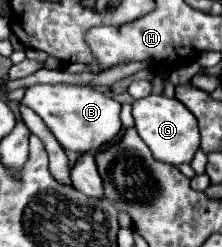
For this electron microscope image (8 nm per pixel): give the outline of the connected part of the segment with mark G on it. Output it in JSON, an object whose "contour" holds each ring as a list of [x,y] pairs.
{"contour":[[[155,94],[135,100],[133,118],[135,118],[137,134],[151,148],[155,160],[161,160],[161,162],[173,164],[173,166],[191,164],[191,160],[201,144],[201,136],[199,136],[201,132],[199,132],[197,118],[179,100],[167,98],[167,96],[155,96]]]}

